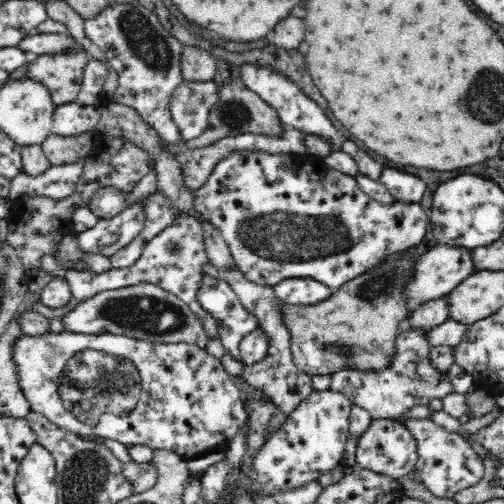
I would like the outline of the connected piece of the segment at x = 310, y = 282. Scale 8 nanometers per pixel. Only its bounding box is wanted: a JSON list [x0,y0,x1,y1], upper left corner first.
[272,278,329,305]

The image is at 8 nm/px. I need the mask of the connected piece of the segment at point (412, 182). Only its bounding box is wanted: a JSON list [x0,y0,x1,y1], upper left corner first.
[378,168,426,203]

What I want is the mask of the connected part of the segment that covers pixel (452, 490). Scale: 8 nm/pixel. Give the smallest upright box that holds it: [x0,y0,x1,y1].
[403,417,484,499]

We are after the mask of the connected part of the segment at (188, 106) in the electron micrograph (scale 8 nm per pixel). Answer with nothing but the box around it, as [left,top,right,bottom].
[170,81,219,142]

